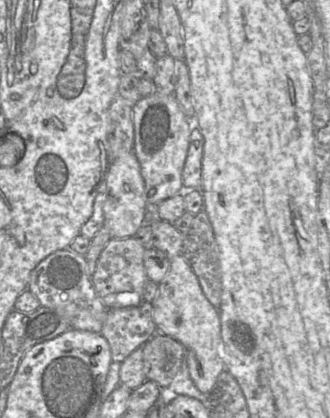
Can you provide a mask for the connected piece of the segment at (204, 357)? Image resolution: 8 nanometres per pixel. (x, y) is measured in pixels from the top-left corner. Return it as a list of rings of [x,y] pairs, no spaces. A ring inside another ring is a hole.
[[[180,254],[170,260],[170,267],[158,284],[153,307],[153,320],[157,333],[170,336],[186,349],[186,359],[190,378],[203,394],[212,392],[225,365],[219,356],[221,342],[220,314],[204,295],[198,278],[185,258]]]

